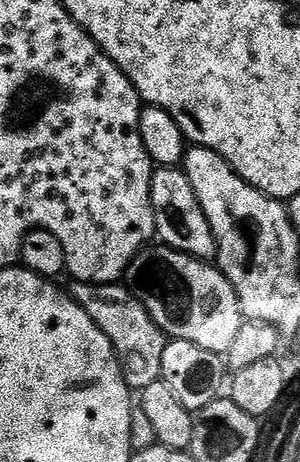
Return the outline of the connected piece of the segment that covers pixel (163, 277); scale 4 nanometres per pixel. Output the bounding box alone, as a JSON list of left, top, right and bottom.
[127,244,243,355]

